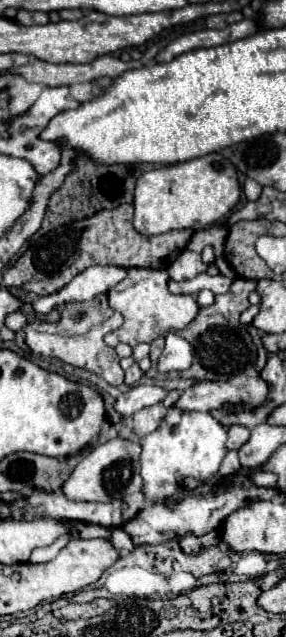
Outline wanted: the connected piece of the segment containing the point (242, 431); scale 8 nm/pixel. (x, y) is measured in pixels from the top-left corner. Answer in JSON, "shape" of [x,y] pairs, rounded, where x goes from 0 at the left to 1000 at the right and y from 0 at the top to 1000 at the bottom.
{"shape":[[[808,667],[801,670],[794,705],[836,705],[864,689],[871,689],[871,673],[857,667]]]}

